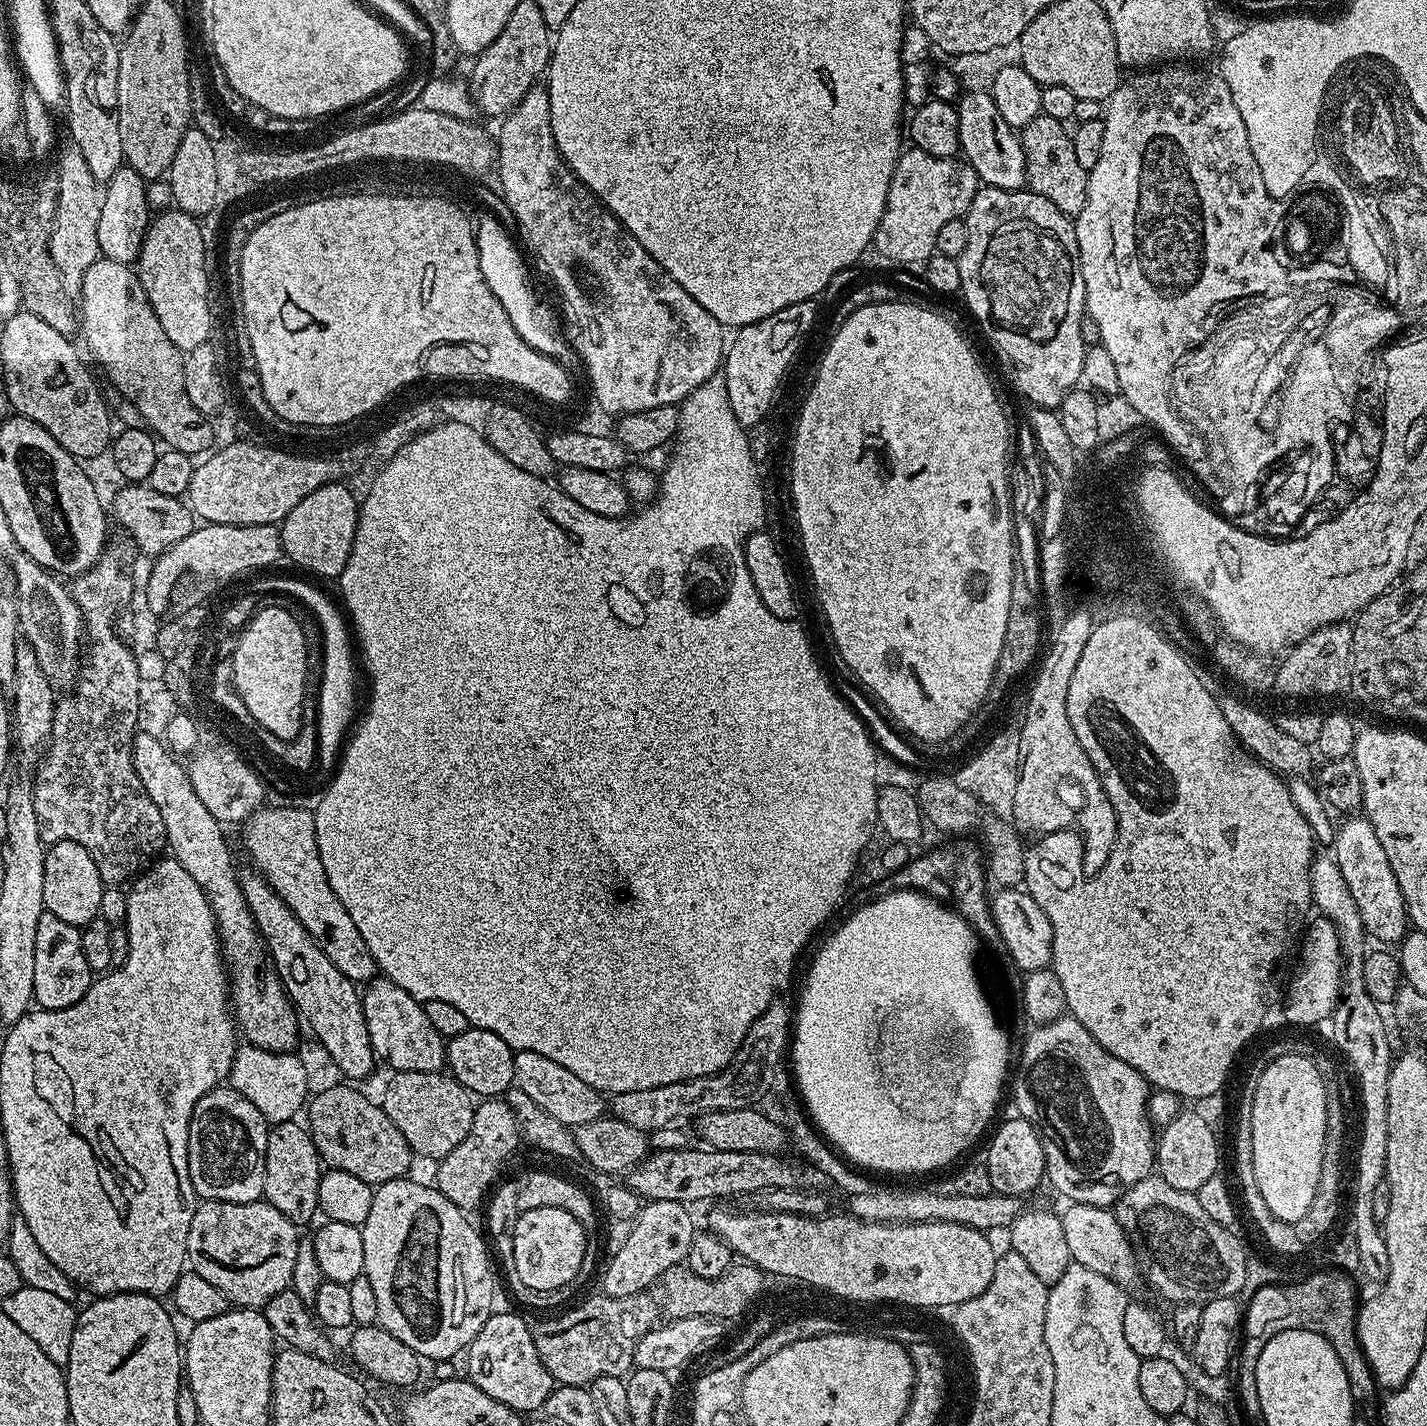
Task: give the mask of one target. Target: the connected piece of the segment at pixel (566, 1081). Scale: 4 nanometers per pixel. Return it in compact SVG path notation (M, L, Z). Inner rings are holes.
M516 1052L516 1078L514 1084L515 1087L522 1090L522 1094L530 1094L530 1098L534 1102L538 1102L538 1106L542 1106L542 1110L546 1110L546 1114L551 1114L554 1118L558 1118L558 1122L569 1126L594 1122L601 1119L606 1112L605 1097L597 1088L582 1082L582 1078L578 1078L578 1074L570 1074L570 1070L566 1070L566 1066L558 1066L558 1062L550 1062L550 1058L542 1058L542 1054Z

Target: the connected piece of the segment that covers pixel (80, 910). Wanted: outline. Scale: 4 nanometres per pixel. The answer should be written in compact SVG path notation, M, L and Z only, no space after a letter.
M60 841L51 845L44 853L44 873L42 874L42 898L44 910L70 922L83 926L101 915L106 885L99 877L98 867L86 848L74 841Z

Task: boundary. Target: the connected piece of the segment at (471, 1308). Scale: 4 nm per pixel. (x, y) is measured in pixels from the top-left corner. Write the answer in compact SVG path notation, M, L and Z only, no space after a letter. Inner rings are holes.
M401 1178L391 1180L385 1184L379 1185L373 1191L372 1201L370 1202L370 1214L366 1214L366 1222L360 1228L362 1234L362 1250L364 1251L364 1271L363 1275L370 1278L370 1287L374 1289L374 1295L378 1302L378 1323L381 1328L386 1329L390 1334L394 1334L394 1338L398 1338L398 1342L406 1342L406 1346L410 1346L410 1350L414 1350L425 1361L428 1360L448 1360L451 1356L456 1356L465 1351L468 1345L472 1343L482 1330L482 1326L488 1321L488 1317L492 1315L494 1309L491 1306L493 1291L498 1287L498 1280L492 1273L492 1260L489 1245L486 1243L485 1237L476 1233L476 1228L467 1220L465 1213L458 1206L454 1206L454 1202L450 1202L435 1186L427 1188L424 1184L419 1184L413 1178Z

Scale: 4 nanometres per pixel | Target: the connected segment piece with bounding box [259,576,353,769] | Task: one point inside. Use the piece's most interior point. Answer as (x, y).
(335, 697)

